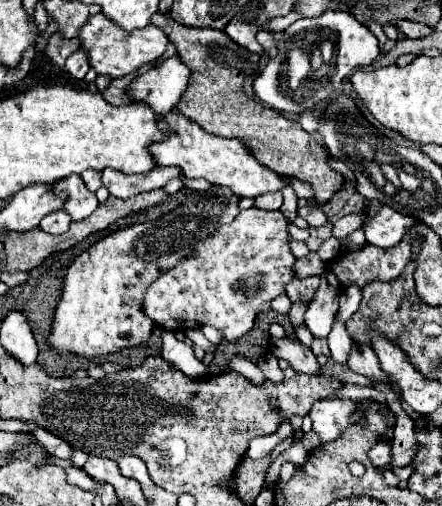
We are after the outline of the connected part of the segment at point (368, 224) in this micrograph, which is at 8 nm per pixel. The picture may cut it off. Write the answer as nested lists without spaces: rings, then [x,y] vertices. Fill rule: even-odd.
[[[382,204],[372,218],[364,218],[362,228],[368,244],[388,248],[400,242],[400,238],[404,236],[404,230],[408,230],[412,222],[416,222],[416,218],[404,218],[404,214],[398,214],[390,206]]]

